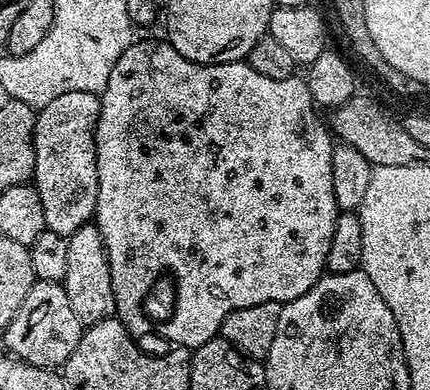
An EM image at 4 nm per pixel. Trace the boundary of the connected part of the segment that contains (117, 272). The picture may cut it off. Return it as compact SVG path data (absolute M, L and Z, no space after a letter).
M140 40L134 41L123 52L123 56L119 56L119 60L115 60L115 68L111 68L111 76L107 76L107 84L100 95L101 107L99 108L99 120L97 121L97 127L93 135L95 136L95 156L97 157L97 213L95 215L95 225L99 228L99 236L103 236L103 244L105 245L105 251L107 252L107 260L109 261L109 267L111 268L111 288L115 288L115 308L117 309L116 317L121 319L125 329L130 334L137 336L139 332L145 326L145 304L154 297L155 290L143 290L143 286L139 284L133 284L129 278L131 274L131 262L133 260L131 256L137 252L143 252L145 248L153 248L157 246L161 240L181 240L181 244L187 244L189 246L175 246L175 248L189 248L193 250L193 254L197 252L197 256L201 256L201 262L203 262L203 306L189 306L189 308L171 308L168 311L169 318L165 318L161 322L161 334L177 348L196 348L207 344L207 340L218 337L221 332L221 325L223 320L231 312L235 312L239 308L251 308L251 304L267 304L268 302L287 303L291 300L295 300L299 296L303 296L303 292L307 292L314 284L316 284L321 275L326 273L325 261L327 260L327 252L331 252L331 232L335 232L335 220L338 216L337 201L335 200L335 184L331 184L331 156L333 155L333 147L335 145L334 135L331 133L330 127L321 123L321 118L318 107L315 105L311 92L309 91L308 81L304 77L294 76L287 80L271 80L271 76L262 76L261 73L255 72L255 68L251 68L248 61L242 60L240 62L220 62L214 66L204 66L198 62L192 62L187 60L179 53L178 50L168 42L168 40L161 40L161 42L140 42Z

